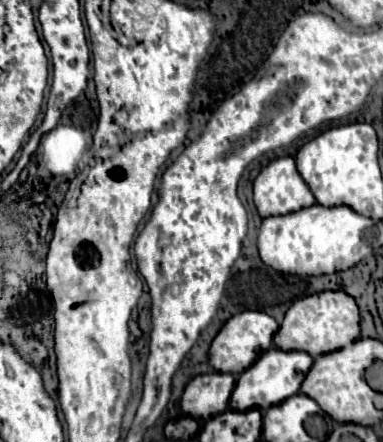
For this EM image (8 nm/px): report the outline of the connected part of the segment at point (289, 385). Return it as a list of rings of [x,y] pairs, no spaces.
[[[271,347],[245,373],[241,373],[233,389],[229,407],[231,409],[269,409],[273,405],[279,405],[281,401],[285,401],[287,397],[299,391],[311,365],[313,365],[313,359],[305,351],[281,351],[277,347]]]

